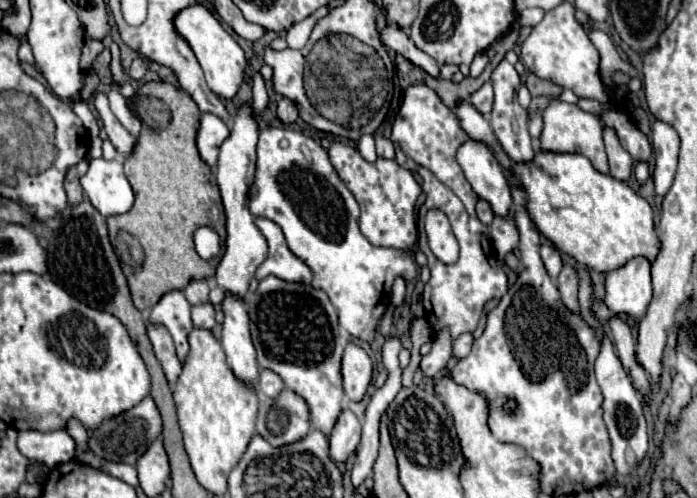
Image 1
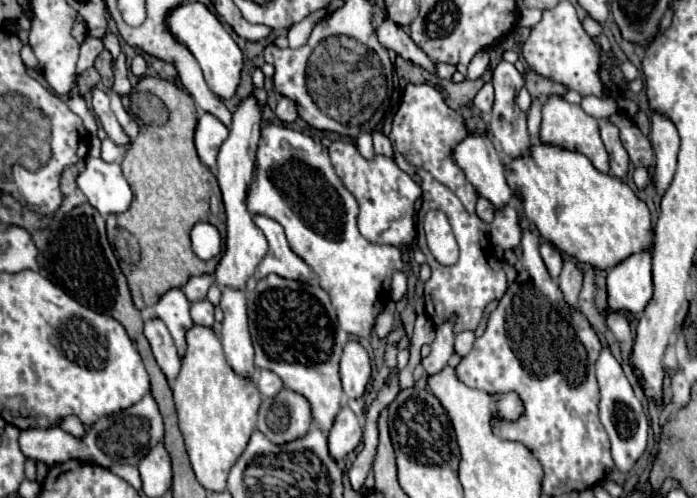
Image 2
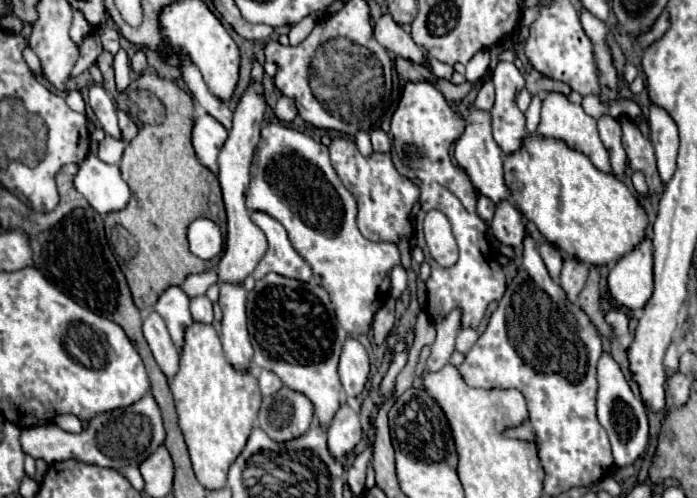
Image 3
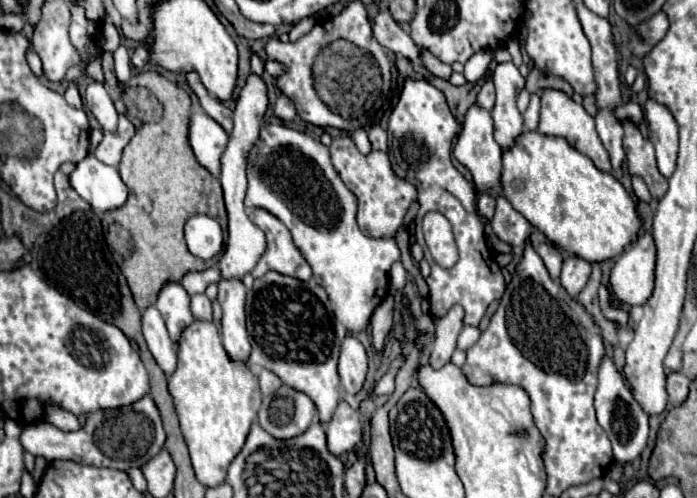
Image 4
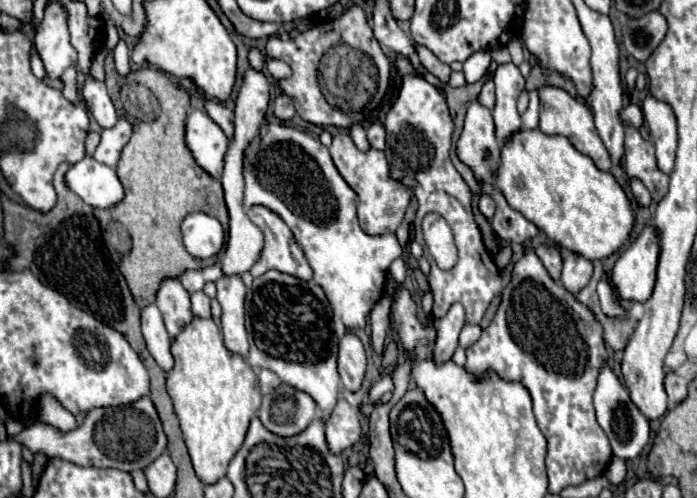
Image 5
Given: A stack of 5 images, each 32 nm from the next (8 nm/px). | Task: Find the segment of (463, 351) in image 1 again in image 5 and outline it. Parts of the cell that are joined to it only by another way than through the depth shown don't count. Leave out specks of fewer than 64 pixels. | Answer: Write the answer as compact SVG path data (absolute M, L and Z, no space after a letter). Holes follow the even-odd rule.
M466 324L460 332L460 346L462 348L468 348L470 344L474 344L478 338L480 338L480 332L482 328L480 326L474 326L474 324Z

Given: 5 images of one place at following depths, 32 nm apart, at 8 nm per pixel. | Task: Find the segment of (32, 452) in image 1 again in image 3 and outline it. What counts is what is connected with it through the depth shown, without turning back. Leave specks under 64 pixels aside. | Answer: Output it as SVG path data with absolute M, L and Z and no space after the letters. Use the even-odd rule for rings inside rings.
M150 394L144 396L144 402L138 402L138 410L142 412L136 412L132 406L128 406L128 408L96 414L86 424L86 428L78 434L64 432L54 424L30 426L22 430L20 444L26 454L30 454L32 458L44 458L48 464L60 460L78 460L84 464L106 466L116 470L126 466L140 466L148 456L152 456L158 450L158 446L164 444L164 428L162 428L160 410Z

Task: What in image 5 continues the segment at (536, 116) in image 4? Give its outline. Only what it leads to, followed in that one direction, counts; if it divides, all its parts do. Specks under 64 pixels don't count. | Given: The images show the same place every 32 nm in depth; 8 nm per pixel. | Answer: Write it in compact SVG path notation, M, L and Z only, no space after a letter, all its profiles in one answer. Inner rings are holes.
M529 93L529 104L522 115L522 129L538 128L540 114L540 98L538 93Z

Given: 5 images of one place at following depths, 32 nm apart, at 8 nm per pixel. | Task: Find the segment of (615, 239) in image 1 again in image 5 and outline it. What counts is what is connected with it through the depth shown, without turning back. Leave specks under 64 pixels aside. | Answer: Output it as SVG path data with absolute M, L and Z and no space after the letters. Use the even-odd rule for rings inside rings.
M542 130L514 132L500 148L494 186L548 238L588 260L614 254L634 226L630 200L614 176L598 170L592 158L578 152L566 136L548 136Z

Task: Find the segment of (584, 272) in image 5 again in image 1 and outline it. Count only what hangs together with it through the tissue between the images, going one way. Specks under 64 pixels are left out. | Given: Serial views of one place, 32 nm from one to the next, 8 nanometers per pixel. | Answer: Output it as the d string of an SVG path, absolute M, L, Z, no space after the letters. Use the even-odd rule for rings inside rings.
M564 264L562 272L558 276L558 290L562 294L562 302L572 312L578 312L578 284L580 284L580 278L578 278L576 268L570 264Z

